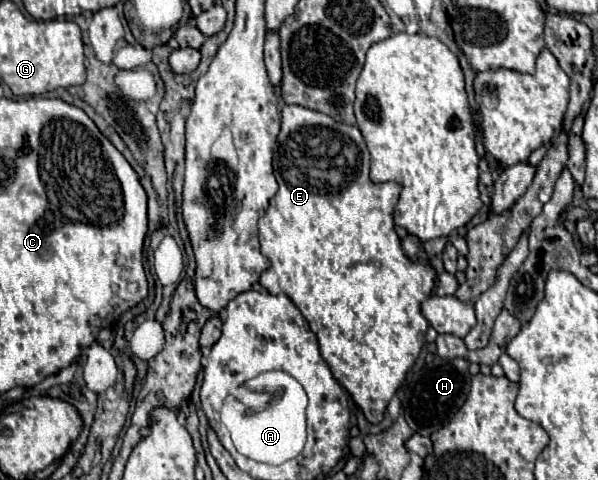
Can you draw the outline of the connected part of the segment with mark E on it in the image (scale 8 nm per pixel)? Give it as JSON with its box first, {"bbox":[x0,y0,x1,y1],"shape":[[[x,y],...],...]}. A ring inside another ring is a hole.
{"bbox":[258,106,434,424],"shape":[[[284,106],[284,110],[282,110],[282,128],[280,128],[278,142],[276,142],[276,148],[274,148],[274,174],[276,174],[276,180],[278,180],[278,192],[270,200],[268,212],[258,222],[260,250],[270,260],[270,268],[262,274],[260,284],[270,294],[280,294],[280,292],[286,294],[300,308],[300,312],[304,314],[304,318],[310,324],[310,330],[318,336],[320,354],[328,362],[334,378],[350,392],[354,402],[364,412],[366,420],[370,424],[378,424],[384,418],[384,410],[386,410],[388,402],[392,400],[398,386],[406,378],[406,372],[414,366],[414,362],[416,362],[418,354],[420,354],[420,348],[424,344],[424,336],[426,336],[426,330],[428,330],[428,320],[420,314],[420,304],[432,294],[434,270],[432,270],[432,266],[422,264],[422,262],[414,264],[402,254],[400,238],[394,232],[394,220],[392,220],[394,206],[396,206],[396,200],[398,200],[398,194],[400,194],[400,186],[394,184],[394,182],[374,184],[374,182],[370,182],[368,172],[370,172],[370,152],[368,152],[368,148],[364,144],[364,138],[362,138],[360,130],[356,126],[336,122],[326,114],[314,112],[314,110],[304,108],[304,106]]]}

